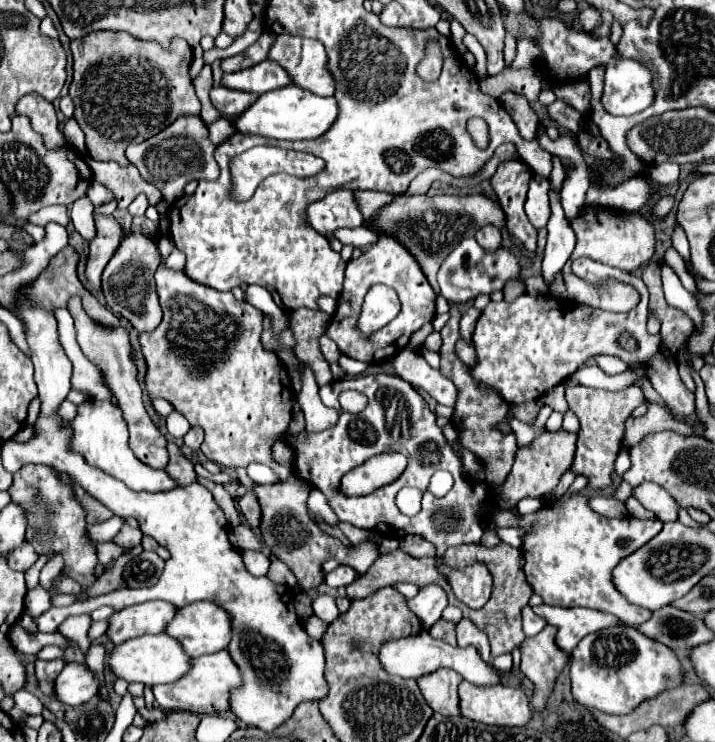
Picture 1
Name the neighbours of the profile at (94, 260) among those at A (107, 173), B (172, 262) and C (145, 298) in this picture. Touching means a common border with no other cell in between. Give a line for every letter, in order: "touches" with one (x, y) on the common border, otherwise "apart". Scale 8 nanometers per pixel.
A: touches (121, 226)
B: apart
C: touches (107, 262)

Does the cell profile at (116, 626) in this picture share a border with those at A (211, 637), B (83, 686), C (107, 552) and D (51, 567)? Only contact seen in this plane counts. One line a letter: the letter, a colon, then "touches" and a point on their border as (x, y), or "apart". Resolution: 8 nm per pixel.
A: touches (170, 620)
B: apart
C: apart
D: apart

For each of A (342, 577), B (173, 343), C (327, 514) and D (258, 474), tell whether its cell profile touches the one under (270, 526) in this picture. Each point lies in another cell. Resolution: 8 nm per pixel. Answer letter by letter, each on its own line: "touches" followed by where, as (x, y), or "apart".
A: touches (351, 566)
B: touches (286, 478)
C: touches (306, 503)
D: touches (269, 483)

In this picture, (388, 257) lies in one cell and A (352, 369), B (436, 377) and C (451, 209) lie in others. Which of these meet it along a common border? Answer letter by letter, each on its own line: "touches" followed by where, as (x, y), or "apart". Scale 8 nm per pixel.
A: touches (355, 359)
B: touches (398, 352)
C: touches (413, 258)

